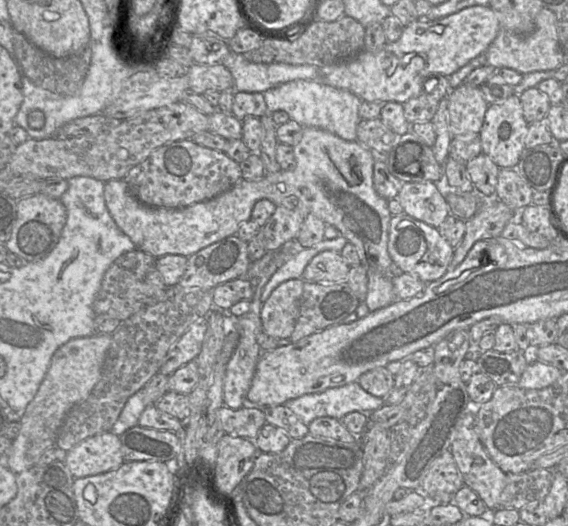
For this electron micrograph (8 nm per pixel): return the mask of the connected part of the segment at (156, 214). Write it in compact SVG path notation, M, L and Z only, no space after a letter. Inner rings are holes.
M304 127L300 142L294 147L296 167L293 170L280 170L266 173L261 179L240 180L226 192L206 201L197 202L184 208L156 208L146 206L129 191L123 179L105 182L104 199L106 207L119 229L135 244L137 249L159 258L167 254L185 257L202 248L235 235L239 227L251 219L254 205L262 199L272 201L276 206L288 196L297 197L309 210L327 225L335 226L348 242L352 243L359 254L361 265L366 268L368 276L368 293L365 303L370 312L392 304L397 298L394 292L394 279L404 273L391 259L388 253L389 226L392 214L388 200L377 194L373 183L374 164L377 155L358 141L343 138L316 127Z

